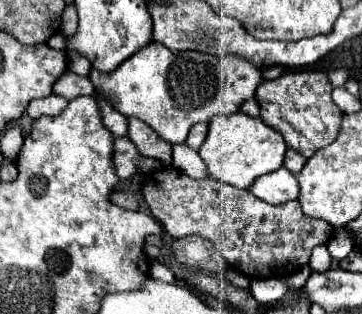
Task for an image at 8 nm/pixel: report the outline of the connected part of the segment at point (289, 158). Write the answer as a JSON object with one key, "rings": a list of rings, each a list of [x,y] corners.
{"rings":[[[288,149],[286,151],[286,159],[284,159],[284,167],[288,171],[292,171],[294,175],[298,175],[302,171],[302,167],[306,165],[306,159],[296,151],[296,149]]]}

